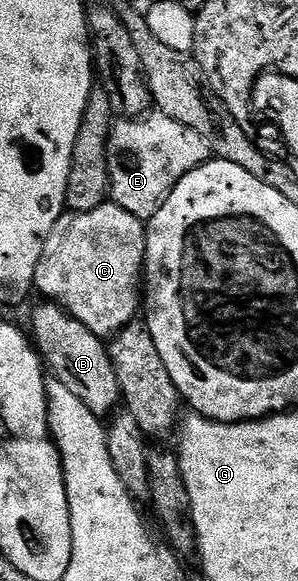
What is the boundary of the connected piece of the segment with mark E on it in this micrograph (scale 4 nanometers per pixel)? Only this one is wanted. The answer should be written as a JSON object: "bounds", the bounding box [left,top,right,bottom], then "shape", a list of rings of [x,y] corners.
{"bounds":[108,113,213,220],"shape":[[[148,113],[137,119],[117,118],[113,122],[111,133],[108,134],[108,186],[111,202],[126,209],[126,213],[134,213],[134,217],[150,220],[156,216],[166,197],[170,197],[174,185],[178,185],[178,181],[182,181],[186,173],[198,169],[211,158],[213,154],[208,142],[198,137],[194,129],[186,129],[186,125],[170,117],[159,113]]]}

